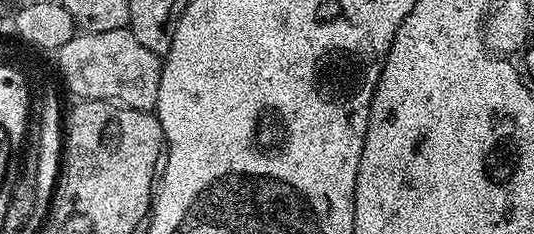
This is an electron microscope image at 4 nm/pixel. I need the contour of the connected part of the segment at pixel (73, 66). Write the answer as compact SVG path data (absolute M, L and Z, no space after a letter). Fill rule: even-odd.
M130 28L113 32L76 32L67 44L57 51L59 70L63 73L63 82L79 100L89 102L114 102L120 106L129 106L133 110L154 111L157 104L157 88L161 88L163 64L160 55L149 52Z

